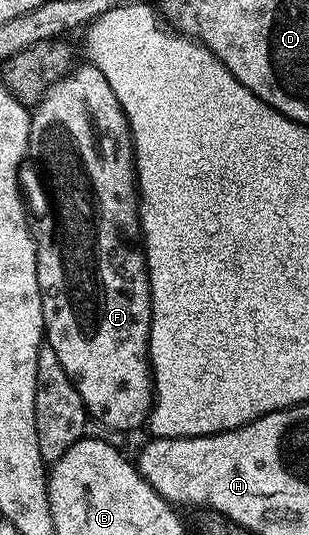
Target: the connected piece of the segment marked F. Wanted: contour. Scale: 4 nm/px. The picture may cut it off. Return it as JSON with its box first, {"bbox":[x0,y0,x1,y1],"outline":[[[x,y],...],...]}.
{"bbox":[19,64,153,430],"outline":[[[93,64],[76,65],[63,77],[56,80],[43,94],[43,98],[31,110],[31,131],[27,145],[27,158],[39,166],[24,164],[19,168],[19,189],[31,223],[31,233],[35,240],[37,256],[37,284],[41,292],[41,312],[43,313],[43,333],[46,345],[57,352],[61,368],[77,388],[81,400],[87,406],[88,415],[111,430],[135,430],[148,421],[153,405],[153,375],[149,357],[149,332],[151,331],[151,285],[147,275],[147,260],[141,245],[139,229],[139,188],[135,172],[135,147],[131,145],[131,129],[127,123],[127,113],[121,108],[109,80]]]}

